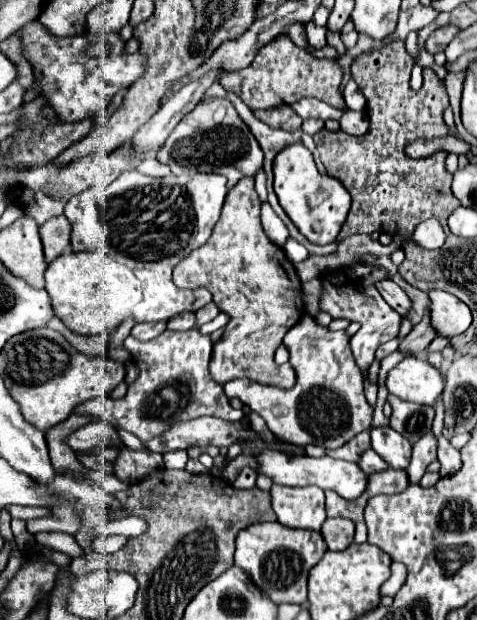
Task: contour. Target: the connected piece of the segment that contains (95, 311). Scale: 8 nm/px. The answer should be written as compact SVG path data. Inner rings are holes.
M64 252L46 268L46 292L50 294L54 314L76 334L96 336L102 332L114 332L140 302L140 280L130 268L124 268L116 260L104 256L102 252Z

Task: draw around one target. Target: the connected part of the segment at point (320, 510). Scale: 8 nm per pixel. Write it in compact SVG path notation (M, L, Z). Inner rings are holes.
M274 484L270 494L278 522L284 526L320 530L322 522L326 520L324 492L316 486L288 488Z

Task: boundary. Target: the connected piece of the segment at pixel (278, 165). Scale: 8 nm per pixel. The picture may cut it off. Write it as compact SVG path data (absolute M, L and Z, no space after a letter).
M292 144L274 158L274 190L284 212L312 244L330 244L336 240L350 210L348 190L340 180L322 176L310 150L302 144Z

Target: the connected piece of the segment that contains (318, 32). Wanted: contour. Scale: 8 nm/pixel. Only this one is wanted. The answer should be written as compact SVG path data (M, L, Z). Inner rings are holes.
M312 22L306 24L306 32L308 32L308 42L314 48L324 48L326 46L326 28L318 28Z

